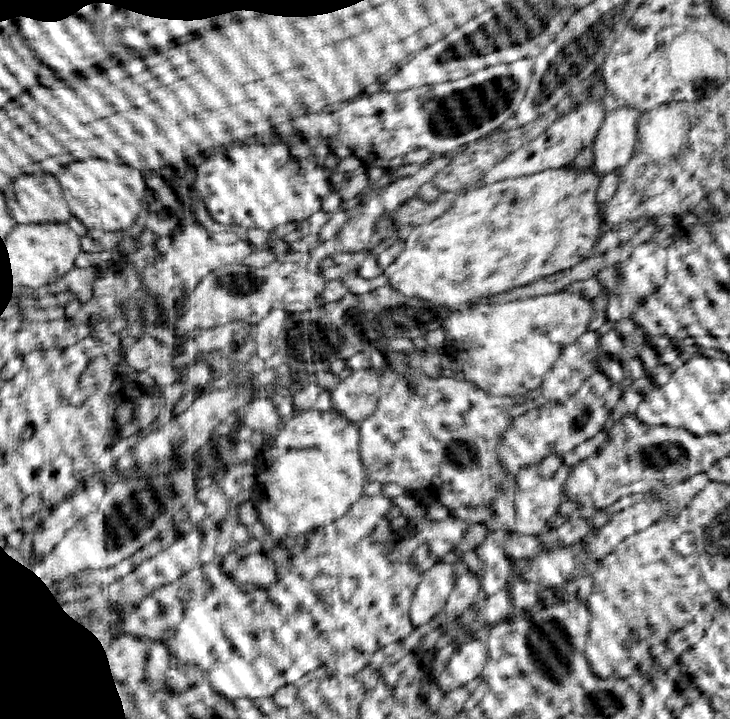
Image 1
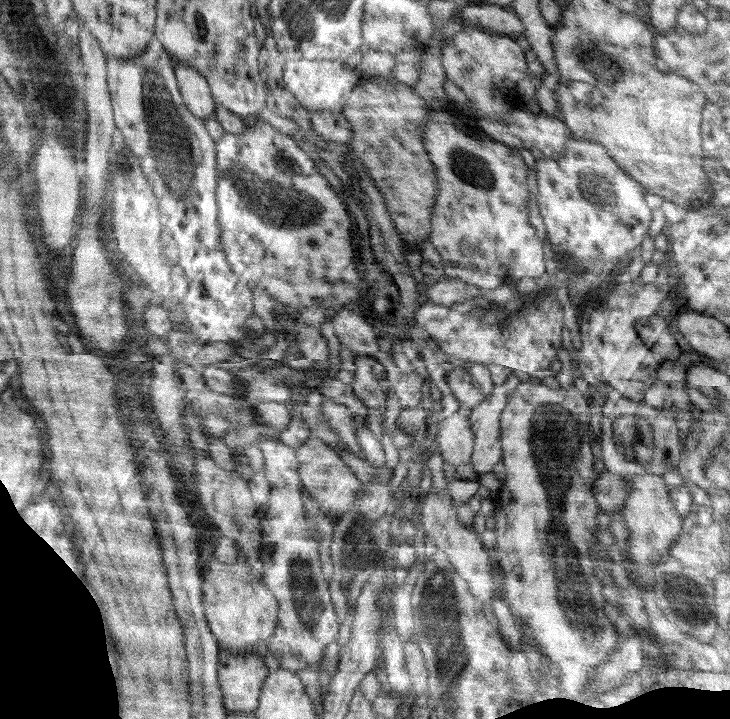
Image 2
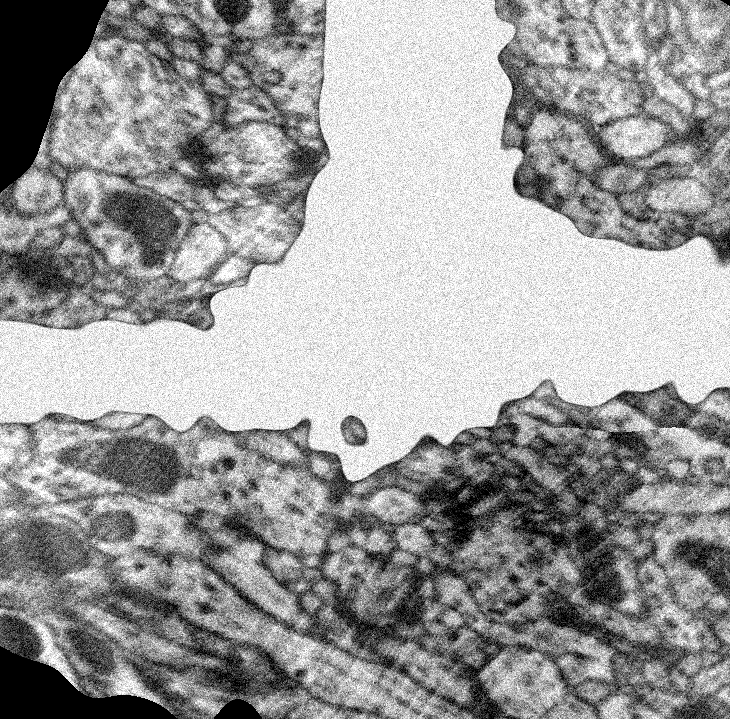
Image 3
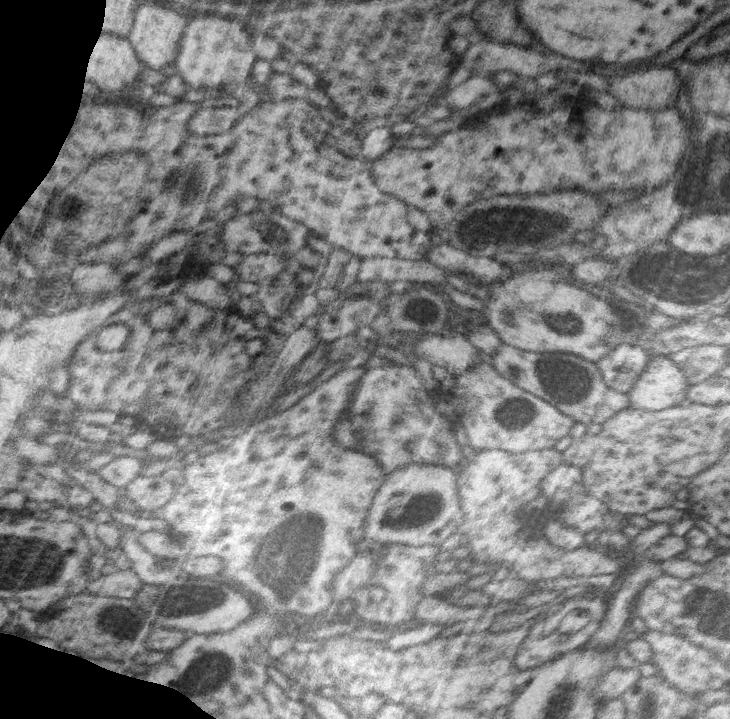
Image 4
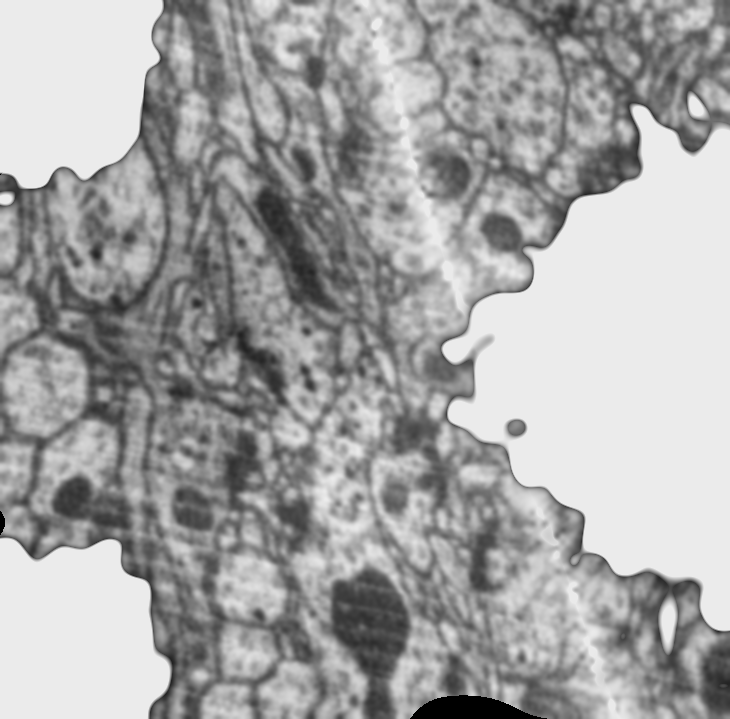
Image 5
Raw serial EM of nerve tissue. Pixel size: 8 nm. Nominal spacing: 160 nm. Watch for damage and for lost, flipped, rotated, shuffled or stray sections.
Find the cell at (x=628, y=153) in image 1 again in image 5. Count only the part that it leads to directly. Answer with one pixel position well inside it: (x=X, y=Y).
(x=271, y=115)

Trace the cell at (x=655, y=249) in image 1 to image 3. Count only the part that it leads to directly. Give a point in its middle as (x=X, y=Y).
(x=201, y=249)

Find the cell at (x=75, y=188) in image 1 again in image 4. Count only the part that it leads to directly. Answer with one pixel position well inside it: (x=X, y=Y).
(x=211, y=50)

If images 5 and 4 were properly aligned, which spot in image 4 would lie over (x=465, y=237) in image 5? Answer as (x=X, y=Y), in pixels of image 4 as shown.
(x=514, y=386)

